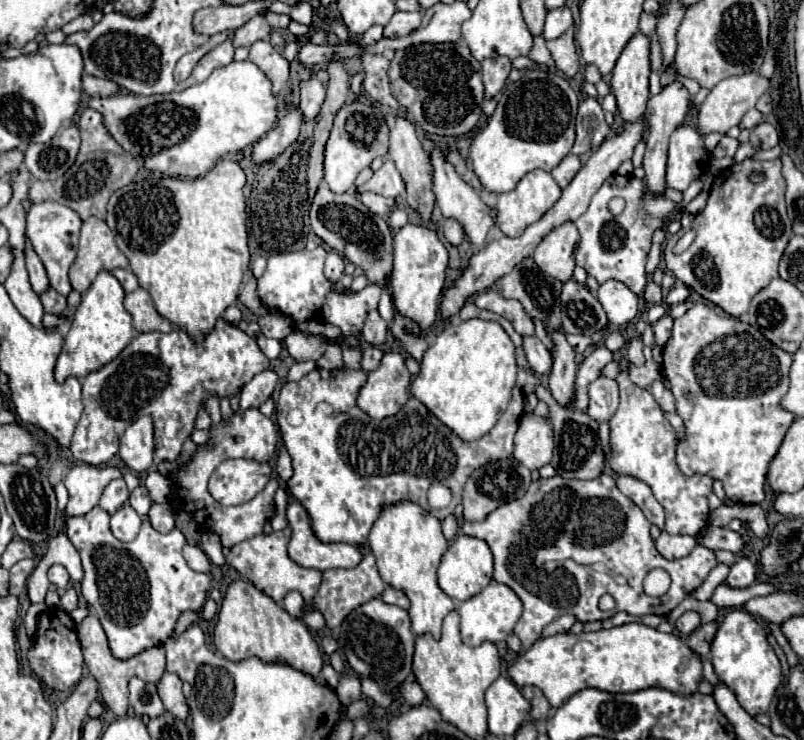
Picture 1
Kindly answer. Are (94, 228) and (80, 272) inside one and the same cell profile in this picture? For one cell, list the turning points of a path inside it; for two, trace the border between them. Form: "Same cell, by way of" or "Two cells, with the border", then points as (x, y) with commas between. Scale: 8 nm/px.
Same cell, by way of (83, 270)

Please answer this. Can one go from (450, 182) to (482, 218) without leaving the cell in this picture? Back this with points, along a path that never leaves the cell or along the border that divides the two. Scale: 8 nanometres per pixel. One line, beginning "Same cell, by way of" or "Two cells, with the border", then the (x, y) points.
Same cell, by way of (472, 206)

